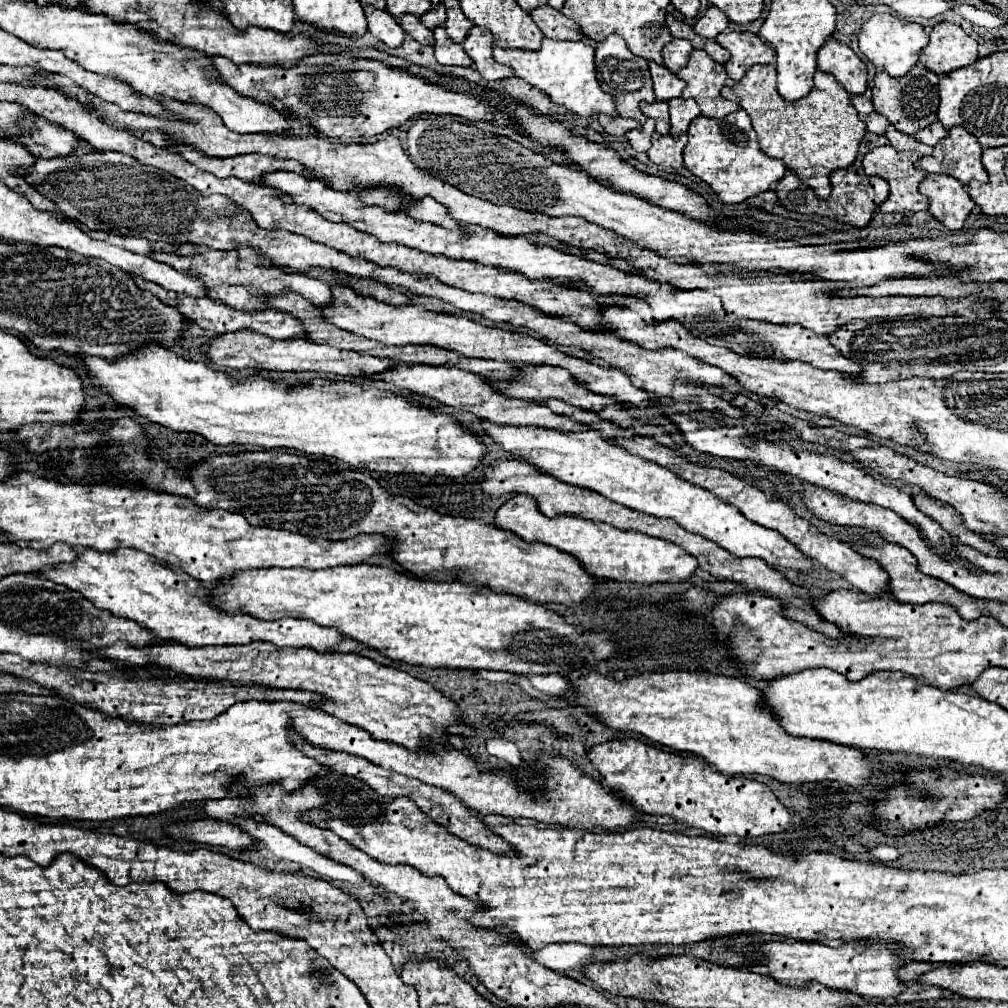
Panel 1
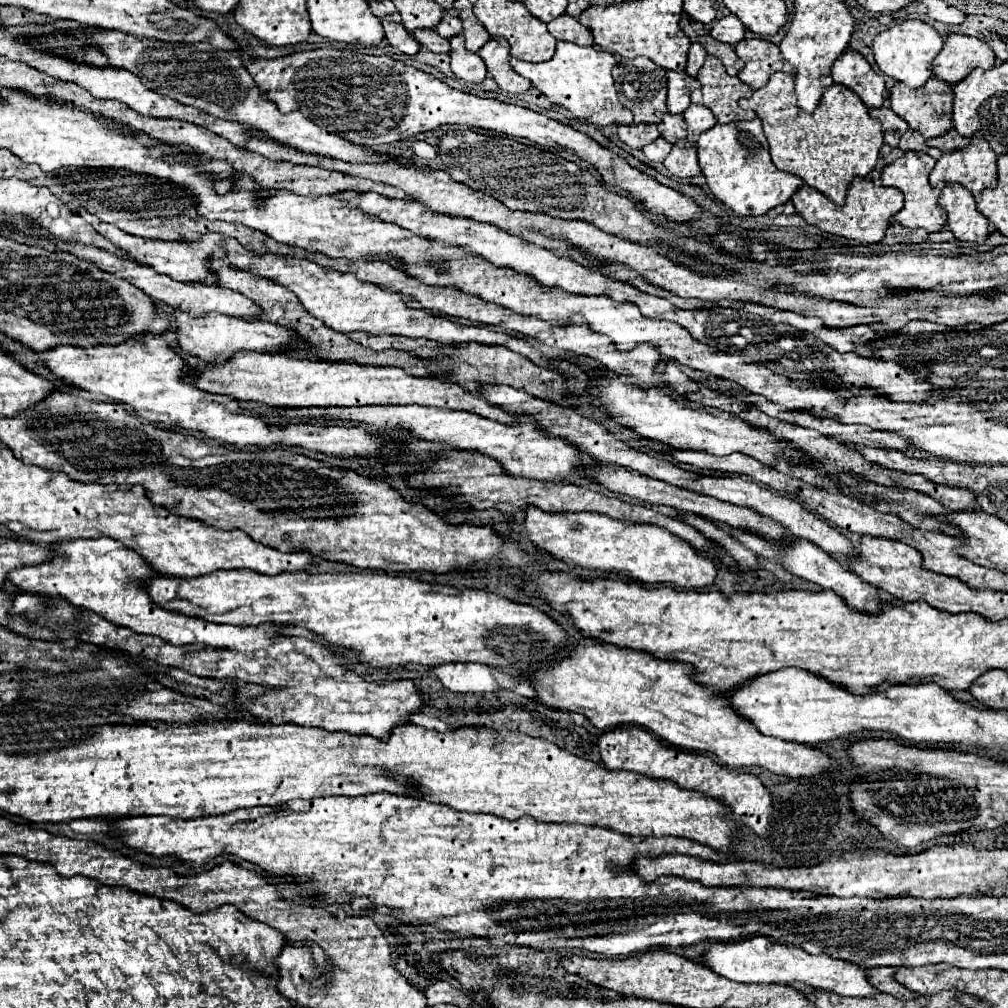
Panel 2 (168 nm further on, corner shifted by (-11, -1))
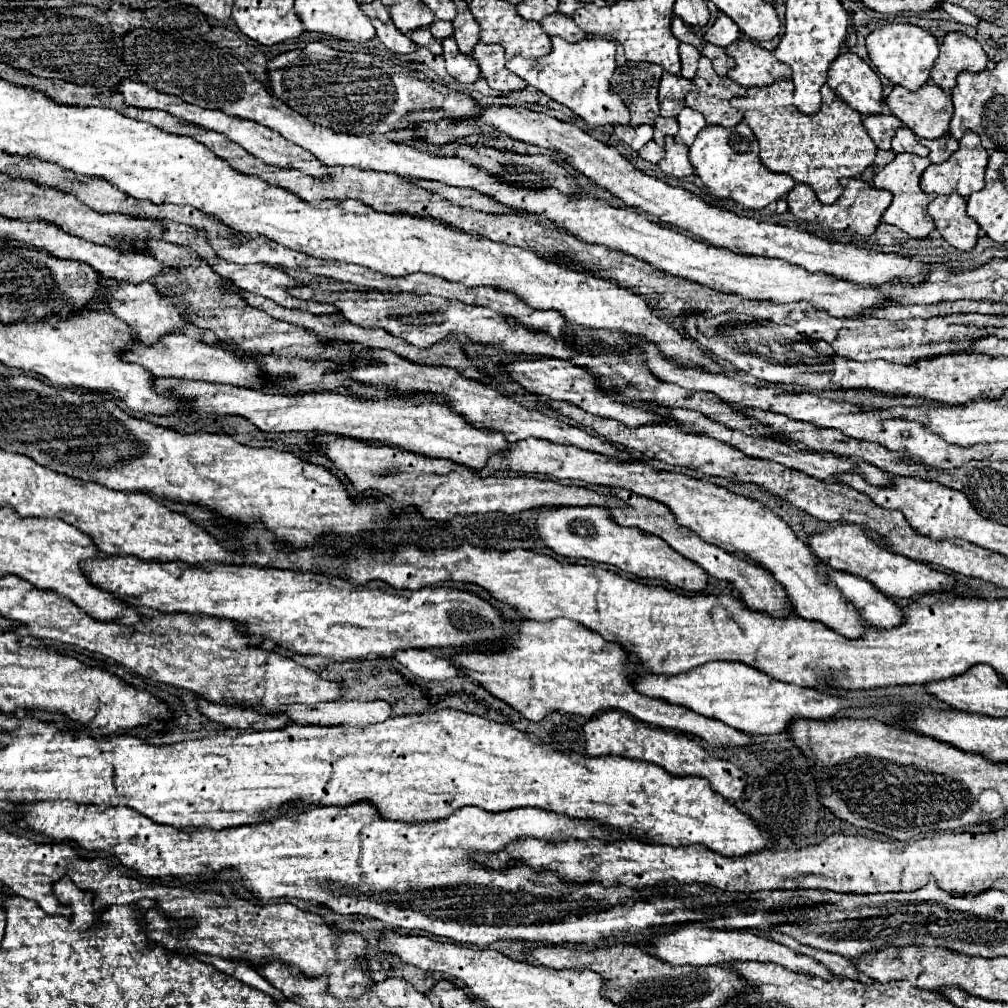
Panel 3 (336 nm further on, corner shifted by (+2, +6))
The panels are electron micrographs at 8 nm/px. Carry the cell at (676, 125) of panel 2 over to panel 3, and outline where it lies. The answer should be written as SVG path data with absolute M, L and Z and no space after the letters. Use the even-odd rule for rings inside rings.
M664 116L656 118L656 124L654 124L654 142L664 146L664 138L666 136L674 136L676 132L678 132L676 118L664 118Z

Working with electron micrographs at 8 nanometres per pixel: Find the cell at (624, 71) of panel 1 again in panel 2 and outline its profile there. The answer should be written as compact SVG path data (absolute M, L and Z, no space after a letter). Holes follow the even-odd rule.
M645 57L621 59L613 69L617 91L623 91L627 103L643 103L643 99L655 99L659 87L667 87L667 71L657 67Z

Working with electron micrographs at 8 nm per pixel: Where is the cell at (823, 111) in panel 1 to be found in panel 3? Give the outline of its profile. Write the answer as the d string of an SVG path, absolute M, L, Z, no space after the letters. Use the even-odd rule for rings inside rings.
M776 80L764 88L750 88L746 96L730 100L744 112L744 120L752 128L760 144L760 160L772 172L790 174L796 182L814 188L822 204L836 202L842 194L840 178L858 176L874 162L876 144L868 136L862 116L842 102L834 90L822 86L822 106L818 114L802 114L792 106L792 80Z

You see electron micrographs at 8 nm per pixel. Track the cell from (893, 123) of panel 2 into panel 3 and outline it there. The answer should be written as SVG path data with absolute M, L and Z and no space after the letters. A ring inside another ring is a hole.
M882 112L864 116L864 126L880 150L890 150L890 138L894 136L896 128L902 126L902 122L894 114Z

